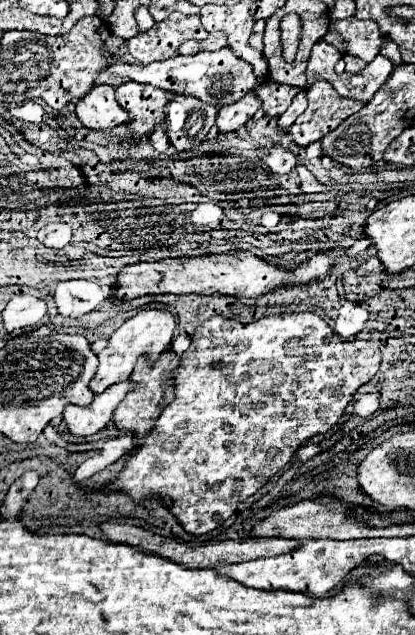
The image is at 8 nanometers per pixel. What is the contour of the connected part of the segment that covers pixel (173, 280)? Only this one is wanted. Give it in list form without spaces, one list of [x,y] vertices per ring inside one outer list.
[[[240,251],[238,255],[208,255],[208,257],[194,257],[178,263],[138,263],[138,265],[126,265],[114,283],[114,295],[110,297],[114,303],[130,301],[144,295],[160,295],[160,293],[174,293],[174,295],[188,295],[188,293],[200,293],[200,295],[234,295],[234,297],[260,297],[280,285],[302,285],[310,283],[314,279],[324,277],[334,267],[334,255],[336,251],[316,253],[314,259],[302,263],[300,267],[292,271],[284,271],[280,267],[274,267],[266,263],[264,259],[254,257],[250,251]]]

